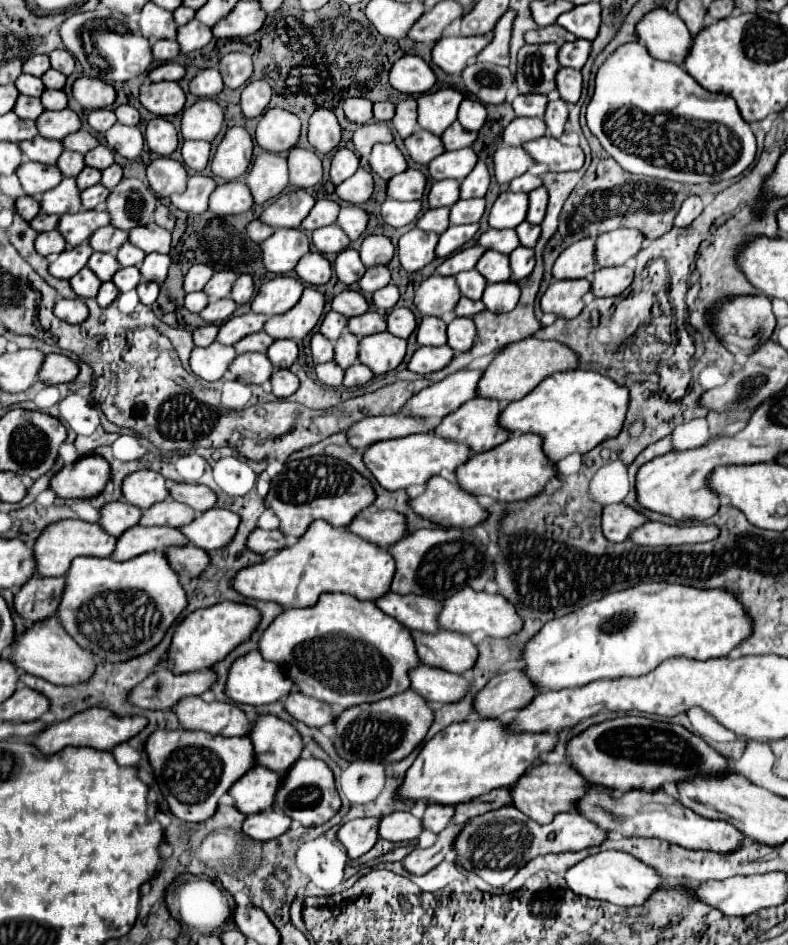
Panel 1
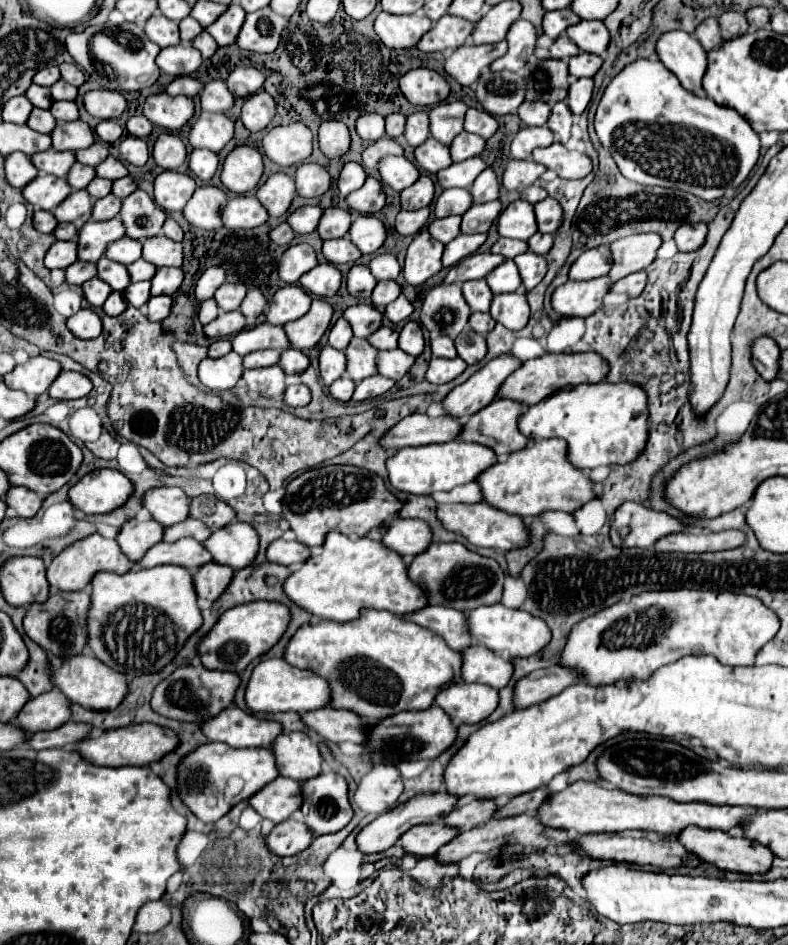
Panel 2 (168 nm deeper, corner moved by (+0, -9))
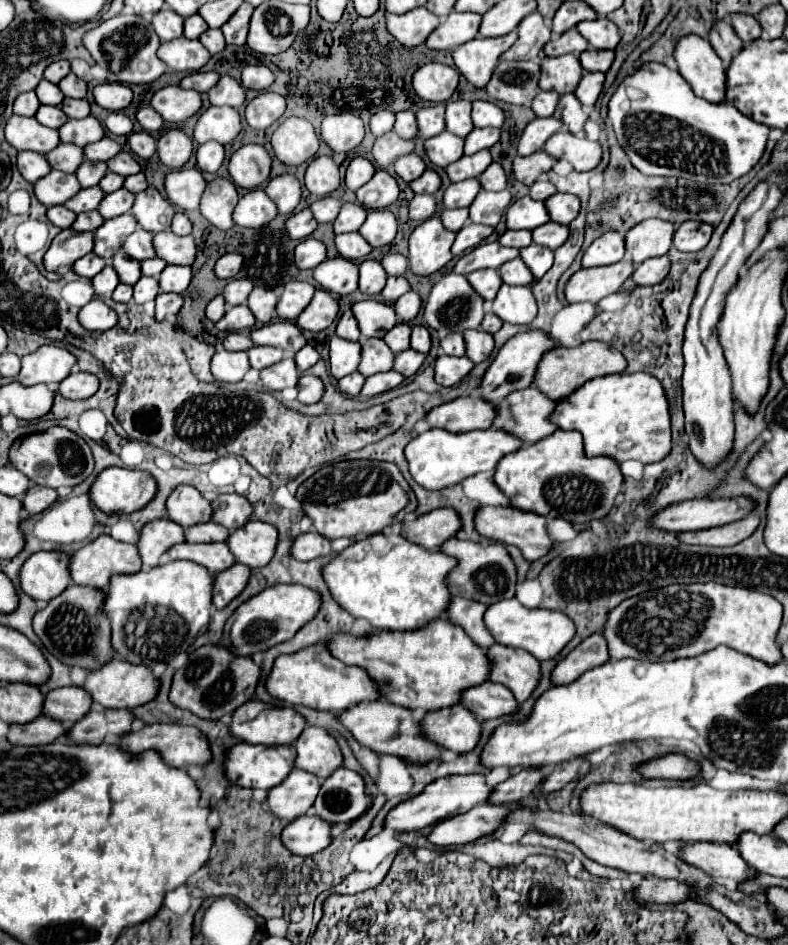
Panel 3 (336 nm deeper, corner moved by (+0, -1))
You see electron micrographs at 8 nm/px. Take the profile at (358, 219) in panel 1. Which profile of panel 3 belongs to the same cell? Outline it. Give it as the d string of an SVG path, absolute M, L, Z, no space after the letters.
M381 209L381 211L369 211L365 223L361 225L359 233L363 235L363 239L373 245L373 247L383 247L389 245L395 239L397 233L397 221L395 215L389 209Z

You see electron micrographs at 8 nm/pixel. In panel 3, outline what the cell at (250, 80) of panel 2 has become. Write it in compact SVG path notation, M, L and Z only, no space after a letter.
M247 65L241 75L241 85L245 89L265 91L273 83L273 73L265 65Z

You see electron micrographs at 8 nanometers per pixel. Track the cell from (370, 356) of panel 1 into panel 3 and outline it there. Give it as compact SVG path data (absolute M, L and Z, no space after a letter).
M405 349L403 353L395 355L395 363L393 363L393 369L403 373L405 377L411 377L417 373L417 369L423 365L425 361L425 355L415 351L415 349Z

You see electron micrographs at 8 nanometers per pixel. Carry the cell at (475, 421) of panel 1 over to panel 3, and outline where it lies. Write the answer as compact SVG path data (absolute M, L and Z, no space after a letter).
M535 387L513 391L495 407L491 427L521 439L523 443L535 443L557 429L547 421L553 409L555 401L545 397Z

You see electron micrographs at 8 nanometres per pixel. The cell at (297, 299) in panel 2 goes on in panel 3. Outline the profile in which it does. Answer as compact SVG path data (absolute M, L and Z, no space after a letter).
M289 281L283 287L283 293L277 303L277 317L285 321L295 321L313 299L313 293L315 293L313 285L303 281Z

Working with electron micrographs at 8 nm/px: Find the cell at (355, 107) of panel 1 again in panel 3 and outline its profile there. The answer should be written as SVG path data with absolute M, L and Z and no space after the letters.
M385 109L385 111L377 111L377 113L371 115L371 119L369 119L369 127L371 127L371 133L373 133L375 137L391 131L391 129L393 129L393 123L395 123L395 113L391 113L391 111L387 111L387 109Z

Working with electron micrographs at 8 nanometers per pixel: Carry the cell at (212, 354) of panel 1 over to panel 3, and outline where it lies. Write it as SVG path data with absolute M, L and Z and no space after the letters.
M219 349L211 359L211 373L215 381L239 383L249 371L249 359L245 351L225 351Z

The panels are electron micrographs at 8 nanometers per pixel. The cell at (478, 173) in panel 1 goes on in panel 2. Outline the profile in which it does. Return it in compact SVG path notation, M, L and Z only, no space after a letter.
M485 169L477 179L475 185L471 187L471 195L475 203L487 203L499 199L499 181L493 169Z

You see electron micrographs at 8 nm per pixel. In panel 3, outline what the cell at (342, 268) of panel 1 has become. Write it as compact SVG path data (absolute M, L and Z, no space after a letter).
M367 259L359 265L359 291L369 295L381 293L385 287L385 279L387 279L387 273L383 271L379 261Z

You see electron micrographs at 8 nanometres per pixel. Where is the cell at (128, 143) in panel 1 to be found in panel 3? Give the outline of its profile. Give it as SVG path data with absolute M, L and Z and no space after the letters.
M145 131L131 133L129 135L129 147L135 155L139 155L143 159L149 159L155 153L155 139Z

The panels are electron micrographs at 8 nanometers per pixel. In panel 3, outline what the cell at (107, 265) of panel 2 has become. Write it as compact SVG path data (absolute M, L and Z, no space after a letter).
M123 251L115 253L115 257L111 259L111 265L113 269L117 271L119 275L119 281L125 283L125 285L135 285L141 277L141 267L139 267L139 261L137 259L131 259L129 255L125 255Z

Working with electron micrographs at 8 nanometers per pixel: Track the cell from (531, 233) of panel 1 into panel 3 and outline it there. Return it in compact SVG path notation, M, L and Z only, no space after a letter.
M553 221L533 229L533 241L537 245L549 247L551 251L555 251L559 245L563 245L567 241L567 237L569 237L567 225L559 225L559 223L553 223Z

